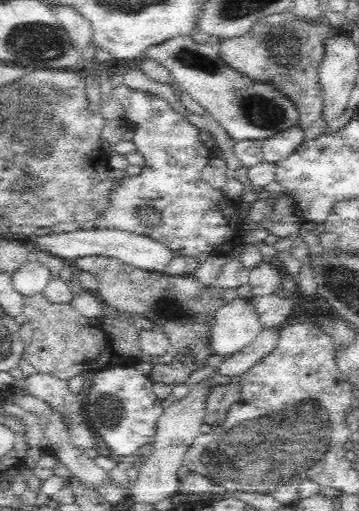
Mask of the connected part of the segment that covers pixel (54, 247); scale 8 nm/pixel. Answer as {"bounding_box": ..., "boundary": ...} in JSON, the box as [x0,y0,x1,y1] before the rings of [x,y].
{"bounding_box":[30,226,172,273],"boundary":[[[93,226],[89,229],[78,229],[71,232],[49,233],[37,237],[35,242],[30,243],[30,247],[47,250],[54,256],[63,258],[79,259],[84,256],[102,256],[107,258],[116,258],[123,264],[150,271],[159,271],[163,273],[165,265],[170,262],[172,252],[163,244],[152,240],[150,237],[142,234],[136,234],[129,230],[118,230],[114,228],[98,228]]]}

